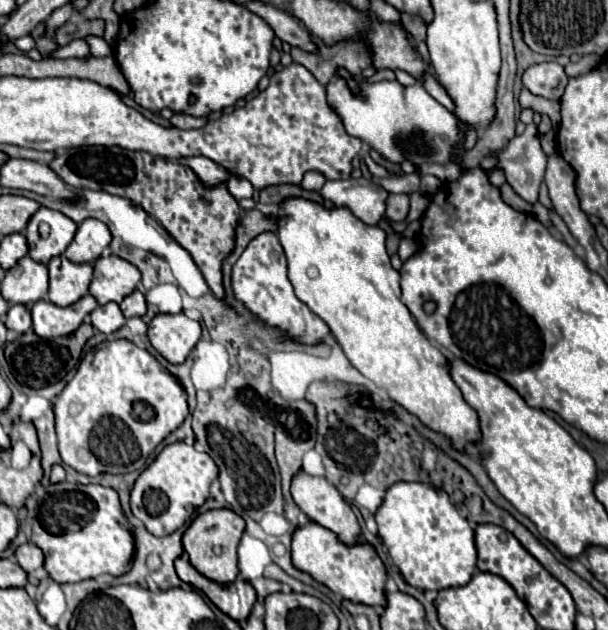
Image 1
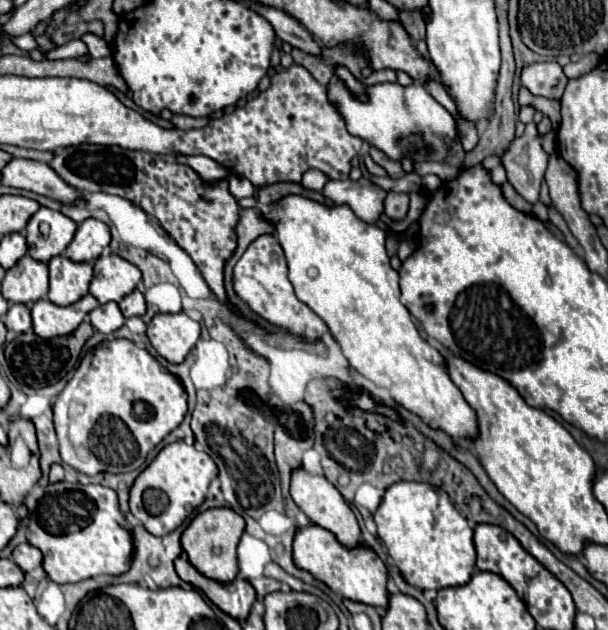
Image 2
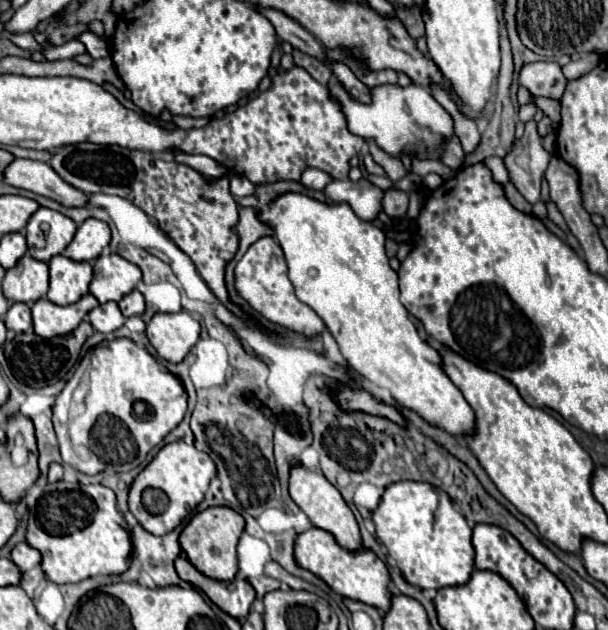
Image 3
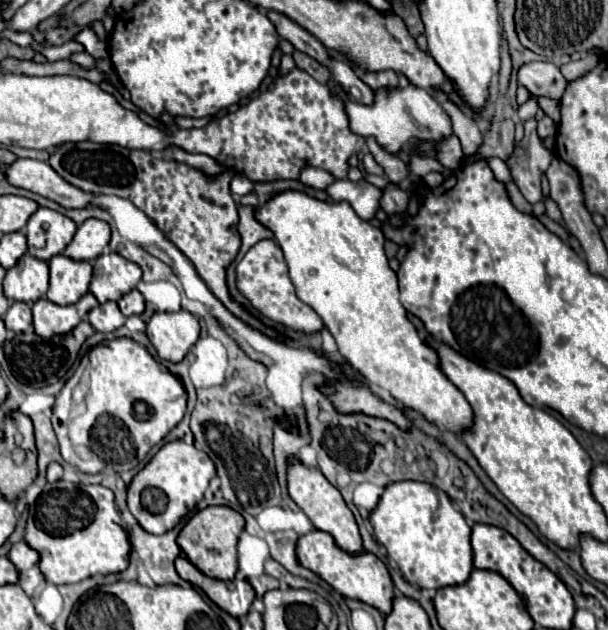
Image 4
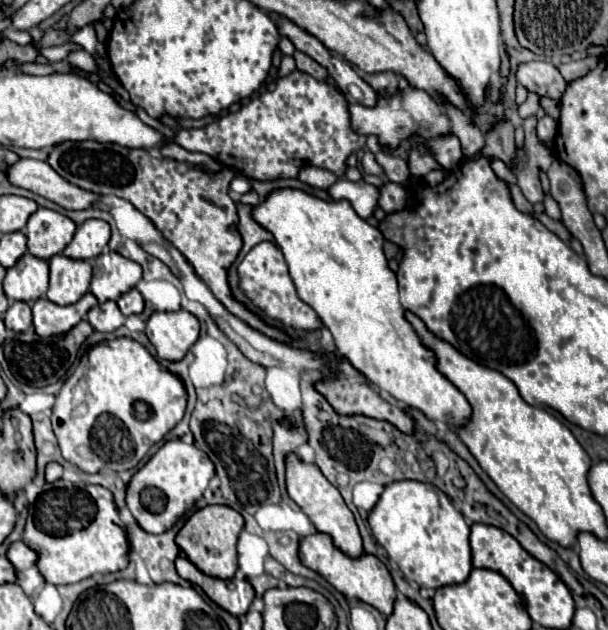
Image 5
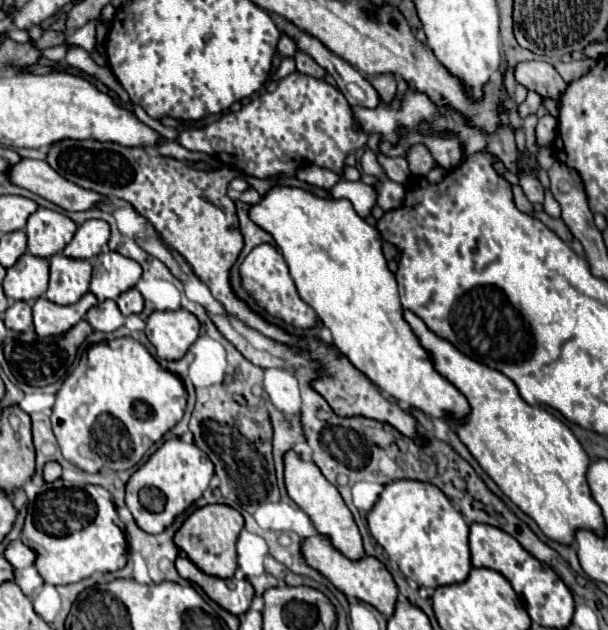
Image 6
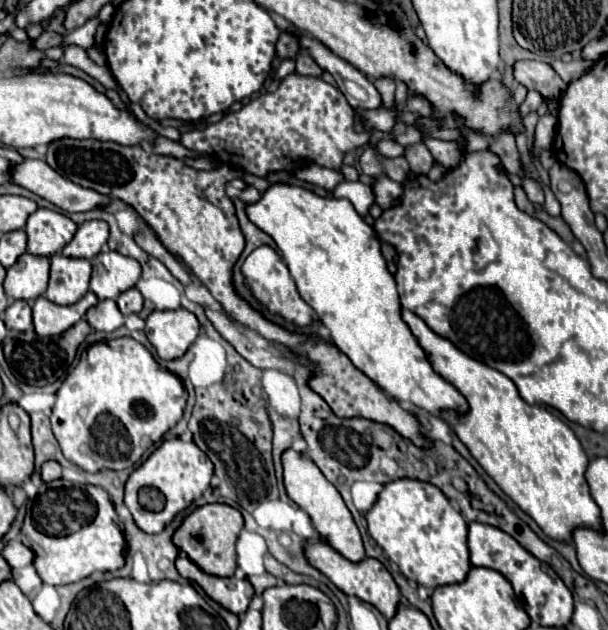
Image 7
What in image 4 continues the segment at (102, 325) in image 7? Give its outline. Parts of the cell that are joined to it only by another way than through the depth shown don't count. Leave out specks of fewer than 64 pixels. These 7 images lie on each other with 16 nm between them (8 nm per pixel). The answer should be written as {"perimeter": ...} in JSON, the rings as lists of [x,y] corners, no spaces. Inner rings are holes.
{"perimeter":[[[106,302],[106,304],[96,306],[88,314],[88,320],[94,326],[94,330],[110,334],[110,332],[114,332],[116,328],[120,328],[126,322],[126,316],[120,312],[116,302]]]}

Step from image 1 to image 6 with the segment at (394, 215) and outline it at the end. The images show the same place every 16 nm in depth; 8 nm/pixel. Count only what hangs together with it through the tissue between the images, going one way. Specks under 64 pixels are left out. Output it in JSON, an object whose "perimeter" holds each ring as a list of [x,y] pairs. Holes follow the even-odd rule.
{"perimeter":[[[382,178],[382,184],[376,186],[376,190],[378,190],[378,206],[384,212],[390,212],[390,210],[396,210],[396,208],[404,206],[406,190],[404,190],[402,184],[396,184],[388,178]]]}

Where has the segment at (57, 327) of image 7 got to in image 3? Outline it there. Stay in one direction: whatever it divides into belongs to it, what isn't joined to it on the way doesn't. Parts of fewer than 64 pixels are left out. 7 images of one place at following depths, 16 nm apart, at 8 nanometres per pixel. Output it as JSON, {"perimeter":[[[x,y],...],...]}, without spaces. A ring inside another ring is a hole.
{"perimeter":[[[86,294],[84,298],[80,298],[70,306],[58,306],[58,304],[52,304],[50,300],[38,300],[32,306],[34,330],[40,338],[70,334],[96,306],[98,306],[98,300],[92,294]]]}

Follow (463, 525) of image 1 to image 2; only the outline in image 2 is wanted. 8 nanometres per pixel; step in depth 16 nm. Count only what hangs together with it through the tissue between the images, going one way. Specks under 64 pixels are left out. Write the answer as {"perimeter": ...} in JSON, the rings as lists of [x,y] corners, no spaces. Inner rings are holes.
{"perimeter":[[[396,482],[386,490],[374,520],[378,538],[410,586],[442,590],[448,586],[464,586],[472,578],[476,568],[474,530],[444,490],[424,482]]]}

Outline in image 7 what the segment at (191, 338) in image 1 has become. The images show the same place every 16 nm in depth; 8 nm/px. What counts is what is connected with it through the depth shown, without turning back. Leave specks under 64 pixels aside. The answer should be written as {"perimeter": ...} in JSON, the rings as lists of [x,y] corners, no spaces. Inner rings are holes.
{"perimeter":[[[184,308],[154,310],[146,320],[146,336],[162,360],[182,358],[196,340],[200,324],[196,316]]]}

